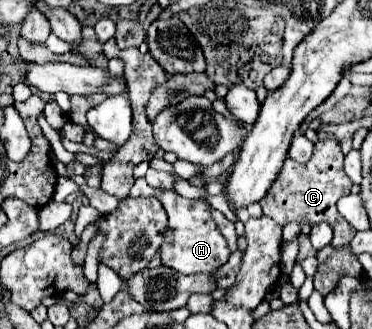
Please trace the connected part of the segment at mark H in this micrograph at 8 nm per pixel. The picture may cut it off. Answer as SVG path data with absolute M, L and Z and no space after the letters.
M137 178L135 185L129 191L129 197L145 197L145 199L157 197L165 205L165 211L169 215L169 227L165 233L165 243L161 245L163 265L167 265L179 273L191 275L191 273L209 273L209 271L221 267L229 259L231 251L227 247L225 237L219 233L217 225L209 217L207 201L185 199L173 189L155 189L155 187L149 186L144 178Z

